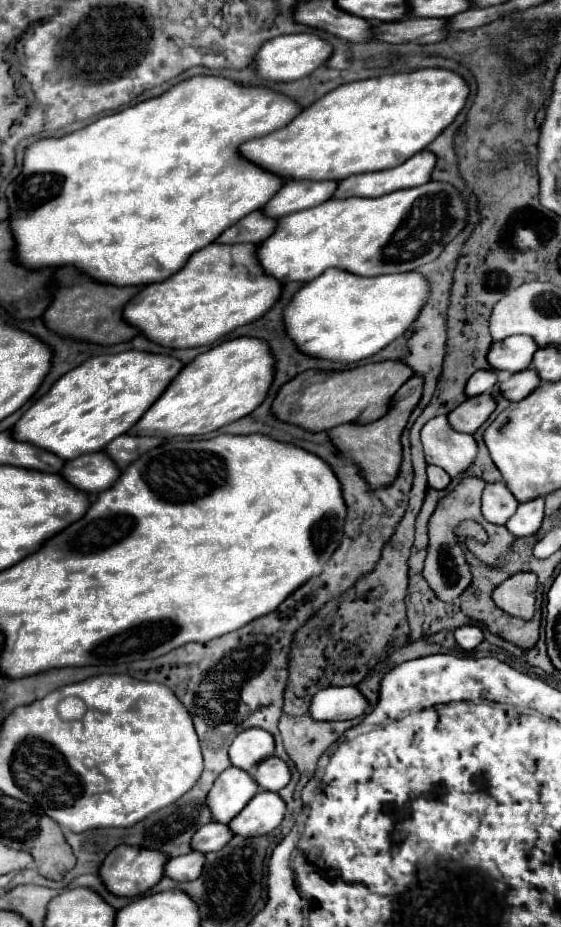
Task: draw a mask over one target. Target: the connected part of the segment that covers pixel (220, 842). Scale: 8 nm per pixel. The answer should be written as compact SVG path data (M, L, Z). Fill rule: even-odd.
M211 821L211 823L203 825L203 827L195 833L195 837L191 839L191 849L197 851L197 853L207 855L207 853L211 853L211 851L223 849L223 847L229 843L231 837L233 837L233 833L229 831L227 825L221 825L221 823Z

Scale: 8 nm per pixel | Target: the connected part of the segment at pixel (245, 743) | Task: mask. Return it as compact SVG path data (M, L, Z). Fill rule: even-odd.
M247 729L247 731L239 733L235 737L233 745L229 747L231 765L247 771L251 775L255 773L257 765L263 759L273 757L273 753L275 753L273 735L263 731L263 729Z

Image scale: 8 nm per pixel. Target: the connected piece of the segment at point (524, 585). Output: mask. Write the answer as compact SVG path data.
M517 573L503 581L493 591L493 601L505 613L531 619L535 613L535 591L537 591L537 575L535 573Z

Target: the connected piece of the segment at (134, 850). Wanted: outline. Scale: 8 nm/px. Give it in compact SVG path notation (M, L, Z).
M121 845L105 857L99 867L99 877L109 893L135 897L161 881L165 863L167 857L159 851Z

